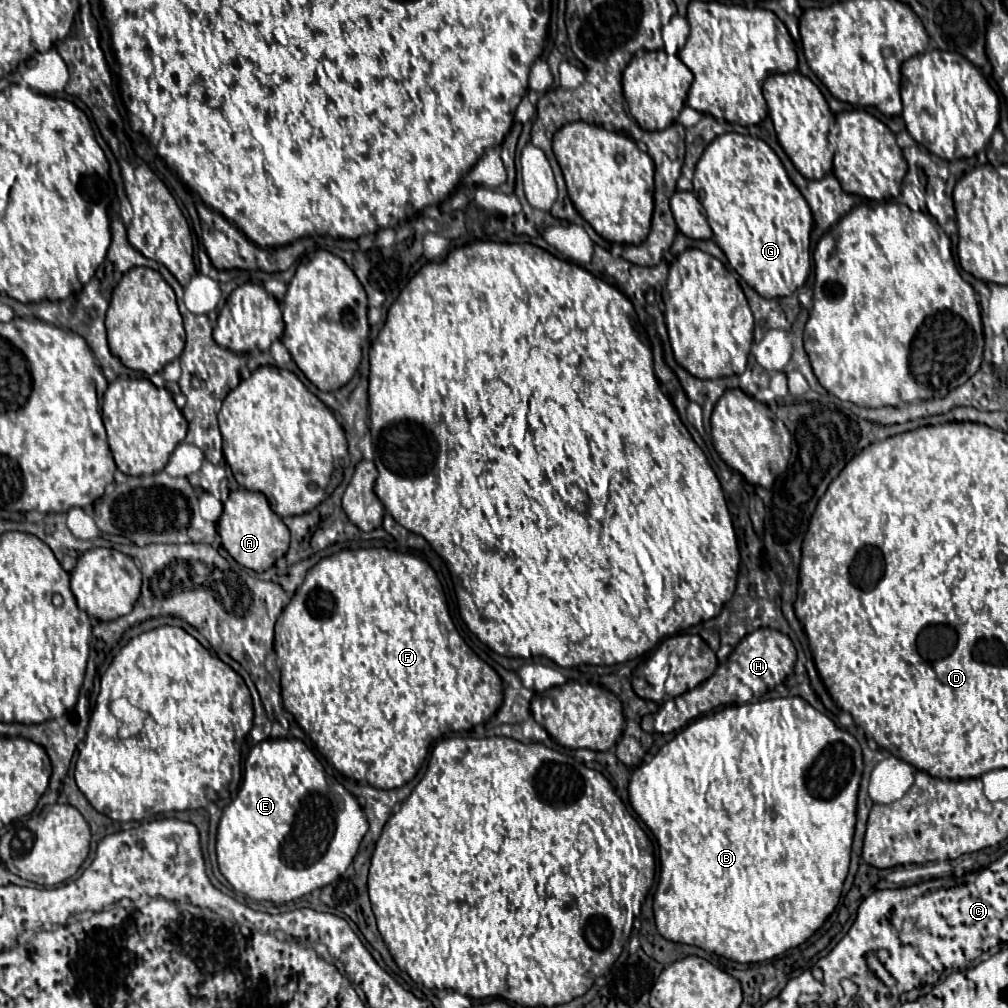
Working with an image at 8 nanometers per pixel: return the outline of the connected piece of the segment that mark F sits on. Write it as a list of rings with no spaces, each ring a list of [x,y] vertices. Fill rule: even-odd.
[[[360,548],[360,550],[342,550],[334,556],[320,560],[304,578],[304,584],[296,590],[290,604],[284,608],[280,620],[275,624],[274,648],[277,654],[277,665],[281,673],[280,685],[284,708],[296,718],[300,728],[312,738],[318,752],[344,776],[358,782],[368,782],[374,788],[400,788],[412,780],[426,760],[430,746],[439,739],[461,731],[468,731],[472,726],[486,722],[502,704],[502,680],[500,676],[482,662],[470,646],[458,634],[442,592],[442,584],[436,578],[432,566],[412,554],[400,554],[388,548]]]

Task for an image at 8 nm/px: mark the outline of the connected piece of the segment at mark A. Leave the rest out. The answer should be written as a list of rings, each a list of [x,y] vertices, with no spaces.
[[[244,488],[230,492],[228,500],[224,502],[222,516],[216,522],[216,528],[218,528],[218,534],[222,538],[224,550],[240,566],[246,566],[254,572],[264,572],[270,566],[274,566],[274,562],[286,554],[288,544],[290,544],[290,530],[272,512],[266,496],[260,492],[244,490]]]

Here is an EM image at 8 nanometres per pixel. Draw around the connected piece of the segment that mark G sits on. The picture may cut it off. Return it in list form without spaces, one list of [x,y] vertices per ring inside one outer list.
[[[736,132],[714,138],[700,156],[692,182],[694,194],[708,214],[708,224],[714,232],[716,244],[748,286],[764,298],[790,296],[804,286],[810,272],[812,214],[800,190],[790,182],[780,158],[766,142]]]

